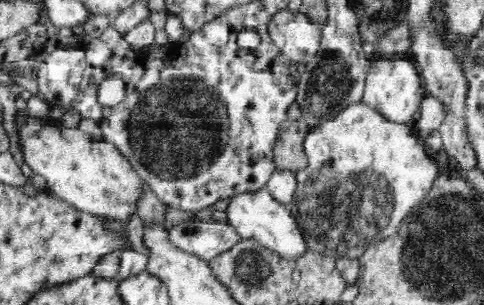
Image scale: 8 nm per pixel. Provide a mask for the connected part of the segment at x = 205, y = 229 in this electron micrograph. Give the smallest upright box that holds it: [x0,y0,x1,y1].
[167,219,241,261]

